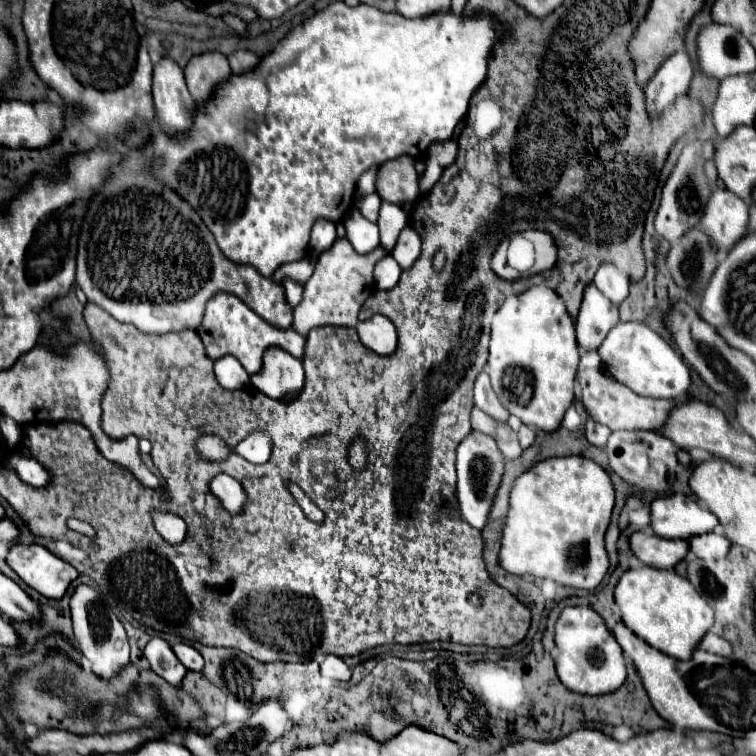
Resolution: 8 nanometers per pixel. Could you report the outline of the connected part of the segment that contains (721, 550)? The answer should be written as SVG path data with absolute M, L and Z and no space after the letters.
M705 533L695 539L689 539L689 545L699 559L723 559L731 547L727 537L715 533Z

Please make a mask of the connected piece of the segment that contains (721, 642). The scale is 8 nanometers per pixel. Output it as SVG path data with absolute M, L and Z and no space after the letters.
M707 633L699 645L699 649L703 651L709 651L709 653L715 653L715 655L721 655L721 657L731 657L733 649L731 649L731 643L725 641L723 637L715 635L715 633Z

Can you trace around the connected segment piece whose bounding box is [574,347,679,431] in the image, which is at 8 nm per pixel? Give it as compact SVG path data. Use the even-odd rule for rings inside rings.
M580 350L580 362L577 370L577 384L574 388L575 399L581 400L585 405L587 415L601 425L607 425L611 431L639 431L649 429L655 431L665 423L665 417L669 411L679 403L677 399L653 399L653 397L641 397L633 393L629 387L617 383L602 365L597 353L587 353Z

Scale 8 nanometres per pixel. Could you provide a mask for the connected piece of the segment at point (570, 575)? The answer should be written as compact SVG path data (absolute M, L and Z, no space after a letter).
M555 457L537 463L515 479L509 495L509 515L505 519L499 567L511 575L533 575L539 579L553 579L563 587L595 589L609 569L609 557L605 549L605 531L613 511L613 485L609 475L591 459L585 457Z

